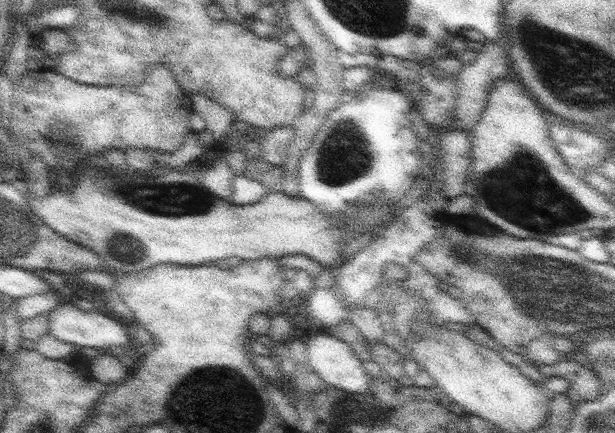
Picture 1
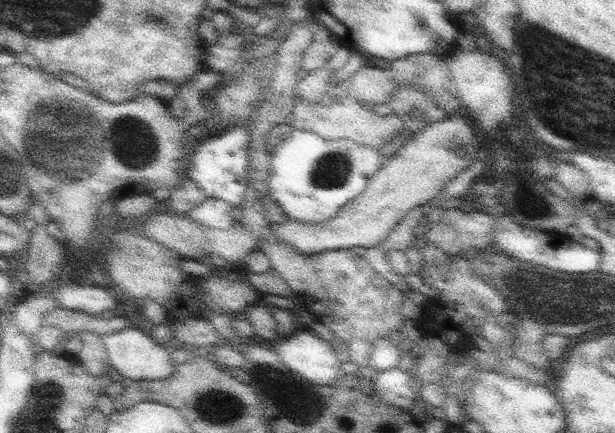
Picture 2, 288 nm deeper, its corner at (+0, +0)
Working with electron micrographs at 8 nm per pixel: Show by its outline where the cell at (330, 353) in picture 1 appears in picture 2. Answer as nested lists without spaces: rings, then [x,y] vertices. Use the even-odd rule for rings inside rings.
[[[299,332],[277,346],[281,362],[295,374],[313,384],[337,384],[343,374],[341,360],[333,344],[311,332]]]

